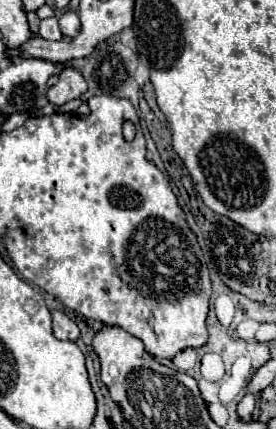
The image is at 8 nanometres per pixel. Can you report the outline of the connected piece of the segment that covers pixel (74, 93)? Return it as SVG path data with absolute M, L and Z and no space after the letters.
M65 68L63 74L59 76L59 82L47 90L47 98L51 104L63 106L65 102L79 98L85 92L87 92L87 82L83 80L83 76L73 68Z

